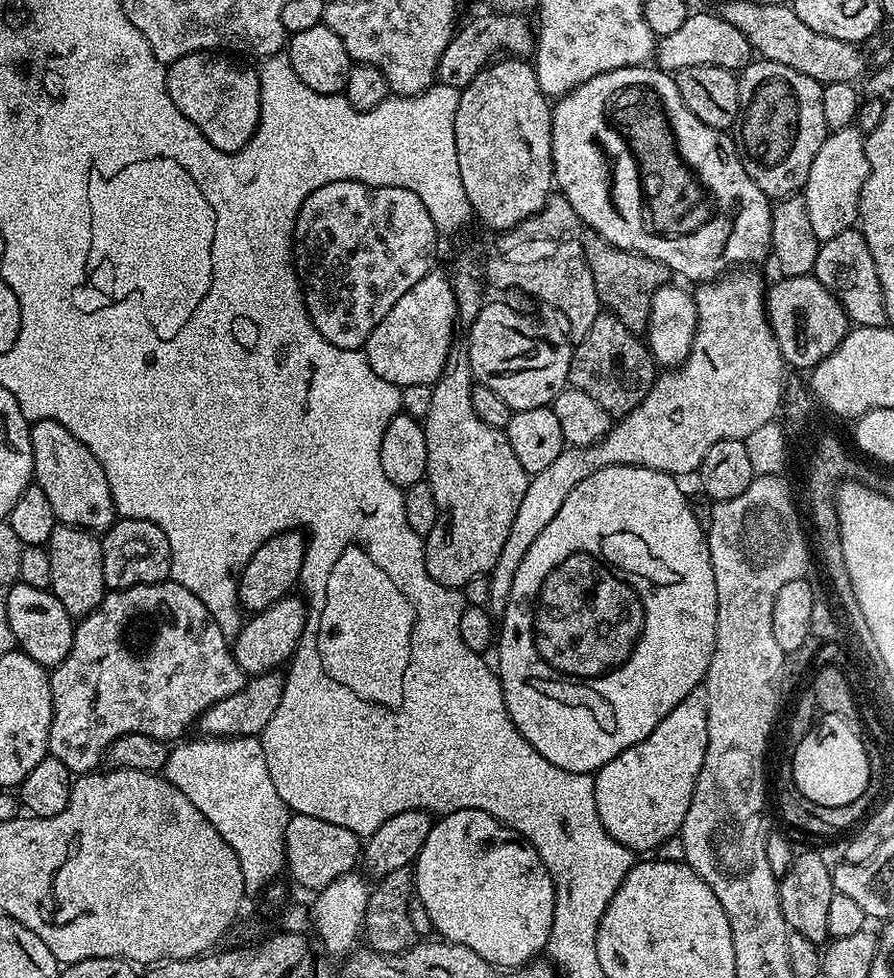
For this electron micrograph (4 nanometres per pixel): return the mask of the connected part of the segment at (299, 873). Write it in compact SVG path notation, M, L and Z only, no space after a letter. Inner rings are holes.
M301 812L289 815L284 835L284 858L287 871L292 871L293 878L302 887L319 890L330 886L330 882L353 871L361 856L361 837L346 830L346 826L334 826L334 822L326 822L323 818L314 818Z

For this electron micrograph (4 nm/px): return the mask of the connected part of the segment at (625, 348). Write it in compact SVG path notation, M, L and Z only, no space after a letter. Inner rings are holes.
M602 314L594 318L590 334L583 336L573 347L568 383L590 394L609 416L619 418L640 405L657 375L658 365L652 359L647 343L624 326L617 316Z

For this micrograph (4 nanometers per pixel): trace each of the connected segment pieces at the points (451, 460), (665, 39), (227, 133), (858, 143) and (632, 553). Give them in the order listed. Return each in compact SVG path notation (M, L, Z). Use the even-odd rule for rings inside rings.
M467 359L453 363L444 375L432 385L430 394L430 410L423 418L424 441L426 442L427 482L430 490L434 490L434 502L438 510L438 518L434 522L434 530L424 540L424 561L426 570L434 582L447 588L463 589L463 584L471 580L487 577L502 554L502 546L506 546L506 538L510 534L510 526L514 526L514 514L518 514L518 506L526 495L530 474L518 462L514 450L510 450L507 431L486 426L482 418L474 414L474 406L470 402L470 394L474 377Z
M693 11L682 22L682 27L674 30L674 34L659 37L654 53L654 60L661 69L675 74L679 68L686 66L722 66L740 70L749 63L753 55L752 48L746 42L742 30L738 26L730 26L720 15L708 12Z
M209 50L186 54L166 68L168 93L174 106L220 152L239 152L250 142L260 121L260 73L236 60Z
M838 128L829 131L818 154L814 154L814 166L810 166L810 178L806 178L802 195L810 214L810 227L821 242L842 234L853 227L860 215L860 195L868 177L868 163L864 140L859 128Z
M615 464L609 468L597 468L590 478L578 482L574 490L562 502L562 510L554 514L550 526L534 538L530 550L514 574L514 586L510 586L510 598L498 624L498 643L494 653L500 659L498 675L504 691L514 726L554 766L567 772L595 773L596 769L610 762L622 750L642 742L690 694L705 683L710 658L716 649L716 615L718 614L718 590L714 586L714 566L710 562L710 550L706 529L698 526L689 497L679 488L677 481L666 472L653 468L638 468L634 464Z

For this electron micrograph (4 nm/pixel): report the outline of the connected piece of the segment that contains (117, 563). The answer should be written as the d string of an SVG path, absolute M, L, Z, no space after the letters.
M117 519L116 523L103 533L100 545L105 589L133 588L139 584L161 584L172 575L170 542L154 522Z

